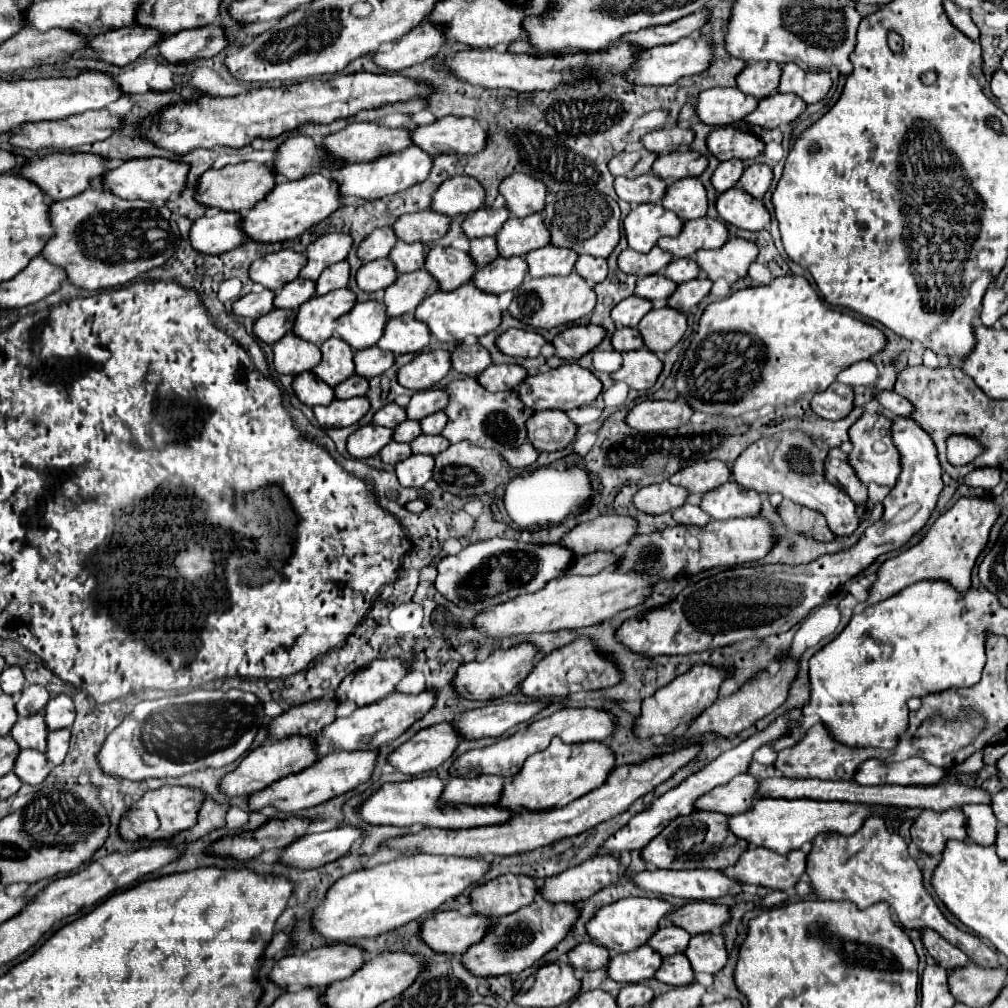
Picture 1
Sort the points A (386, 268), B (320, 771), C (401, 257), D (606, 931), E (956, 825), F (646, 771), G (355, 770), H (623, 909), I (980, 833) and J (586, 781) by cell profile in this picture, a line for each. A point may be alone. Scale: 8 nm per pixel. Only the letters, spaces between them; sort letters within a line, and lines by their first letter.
A
B G
C
D H
E
F
I
J

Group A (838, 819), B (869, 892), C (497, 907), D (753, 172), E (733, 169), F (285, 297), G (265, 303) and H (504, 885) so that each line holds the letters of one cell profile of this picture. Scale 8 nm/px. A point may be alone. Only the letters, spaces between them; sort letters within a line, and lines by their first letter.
A
B
C H
D
E
F
G

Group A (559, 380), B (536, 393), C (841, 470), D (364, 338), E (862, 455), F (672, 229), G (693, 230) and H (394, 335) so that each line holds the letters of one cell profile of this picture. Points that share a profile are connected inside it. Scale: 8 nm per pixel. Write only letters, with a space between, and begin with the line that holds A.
A B
C
D
E
F
G
H

